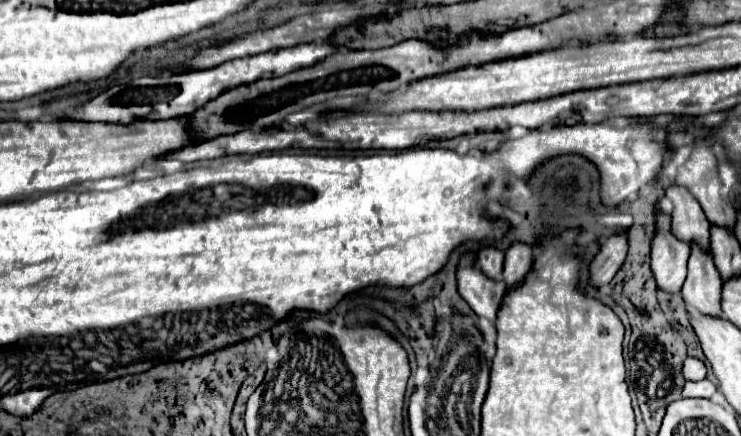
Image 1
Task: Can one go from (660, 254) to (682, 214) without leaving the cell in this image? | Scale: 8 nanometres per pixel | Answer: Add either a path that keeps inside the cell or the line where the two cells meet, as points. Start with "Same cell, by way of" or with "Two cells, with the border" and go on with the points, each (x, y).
Two cells, with the border (670, 212), (671, 232), (679, 240), (681, 240), (681, 242), (686, 242), (690, 245)

